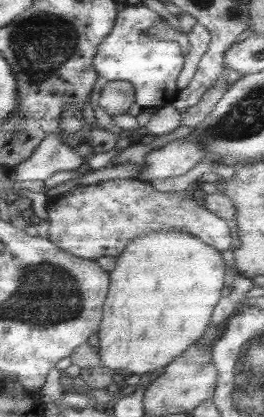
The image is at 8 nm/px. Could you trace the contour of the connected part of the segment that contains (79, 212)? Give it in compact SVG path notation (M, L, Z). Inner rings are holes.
M116 178L73 188L48 204L49 239L67 253L84 260L117 257L131 240L147 232L175 228L189 232L220 252L234 249L227 220L211 213L199 196L159 192L141 179Z

